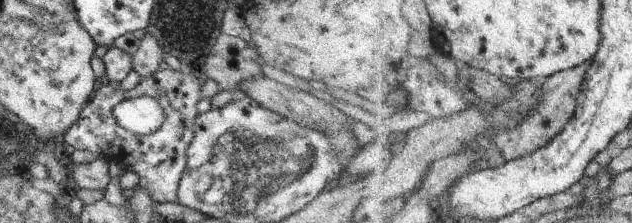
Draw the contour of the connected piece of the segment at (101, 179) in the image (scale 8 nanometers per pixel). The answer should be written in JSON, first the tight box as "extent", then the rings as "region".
{"extent":[67,157,112,191],"region":[[[97,157],[95,161],[88,164],[70,164],[67,162],[67,176],[71,177],[75,187],[79,189],[95,189],[104,191],[107,183],[112,181],[109,177],[108,161]]]}

